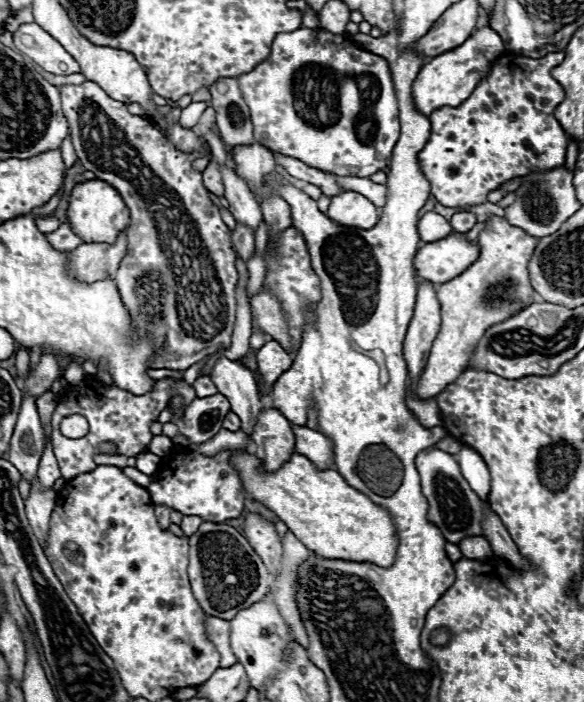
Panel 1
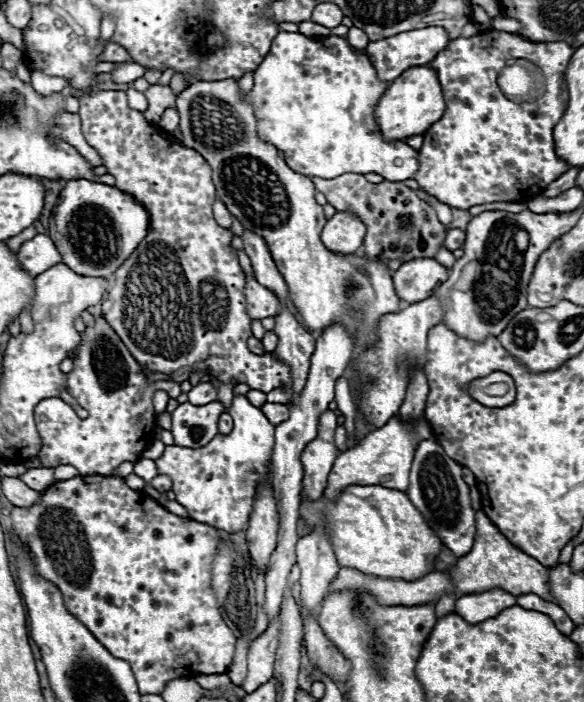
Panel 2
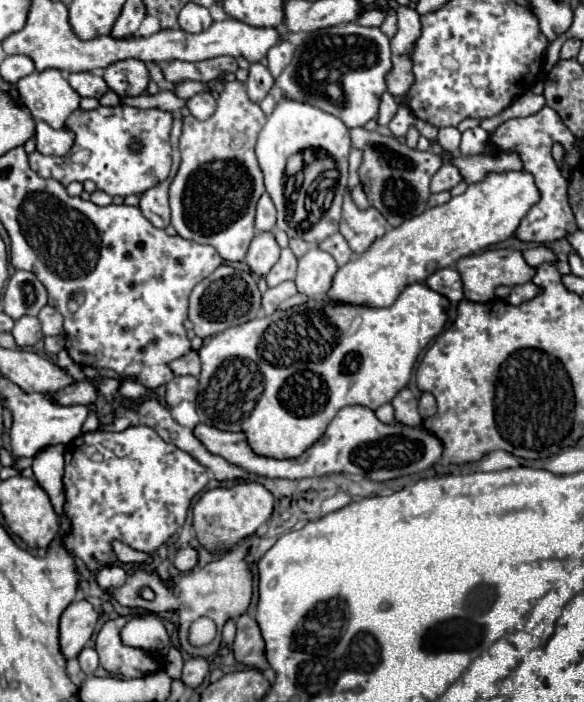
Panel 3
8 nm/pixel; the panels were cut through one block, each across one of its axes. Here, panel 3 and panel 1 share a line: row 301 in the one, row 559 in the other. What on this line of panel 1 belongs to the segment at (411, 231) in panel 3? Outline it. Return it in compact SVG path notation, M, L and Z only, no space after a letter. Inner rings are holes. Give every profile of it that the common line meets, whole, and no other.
M294 452L290 462L286 462L278 472L260 472L260 460L252 454L232 456L230 464L238 470L246 494L250 494L256 502L264 504L268 510L272 510L286 526L288 530L312 552L318 556L324 556L328 560L356 560L356 562L372 562L380 564L382 568L388 568L394 564L396 558L396 526L386 508L380 508L368 496L364 496L360 490L348 486L348 482L336 472L336 470L316 470L314 464L304 458L302 454Z

